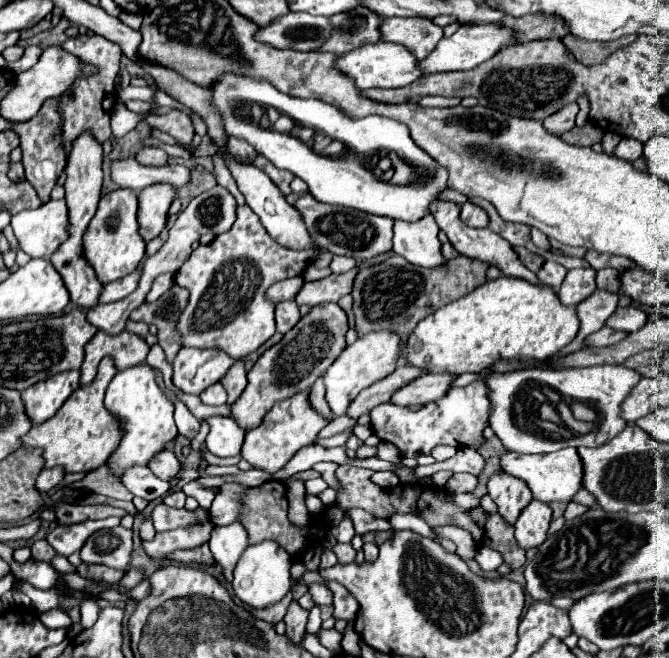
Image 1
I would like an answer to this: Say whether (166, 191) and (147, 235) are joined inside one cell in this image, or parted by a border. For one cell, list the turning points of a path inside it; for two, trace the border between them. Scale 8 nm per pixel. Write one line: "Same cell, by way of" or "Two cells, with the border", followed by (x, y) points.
Same cell, by way of (150, 213)

